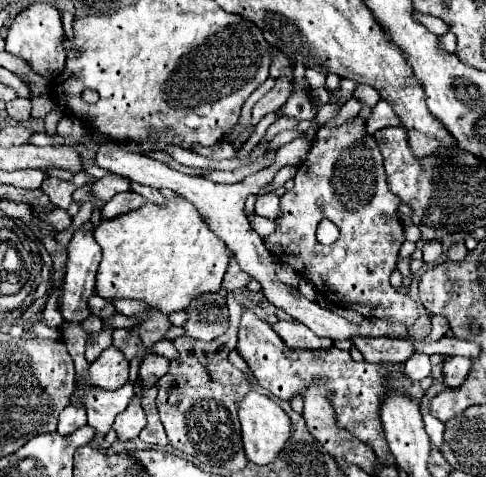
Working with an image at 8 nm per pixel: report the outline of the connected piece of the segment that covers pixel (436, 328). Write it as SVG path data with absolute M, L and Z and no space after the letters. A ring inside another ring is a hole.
M432 315L432 333L430 333L430 335L432 335L434 341L442 339L448 329L450 329L450 325L448 325L448 319L446 319L446 317L442 317L442 315Z

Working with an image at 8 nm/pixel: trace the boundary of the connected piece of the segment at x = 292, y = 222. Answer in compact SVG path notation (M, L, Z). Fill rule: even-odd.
M360 115L352 117L340 127L318 129L306 161L298 165L294 189L290 189L280 199L280 203L282 217L276 219L276 233L264 241L278 261L292 265L304 279L310 279L328 301L338 307L354 309L364 317L402 323L406 327L414 325L414 321L420 317L420 305L408 293L398 293L390 285L390 275L396 269L398 253L404 243L404 227L398 217L398 205L402 201L388 189L380 147L376 139L366 133L366 121ZM322 219L330 219L340 229L338 241L330 247L316 241L316 227Z

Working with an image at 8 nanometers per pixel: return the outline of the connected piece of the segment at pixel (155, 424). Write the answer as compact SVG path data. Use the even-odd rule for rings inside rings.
M156 387L148 389L144 395L142 395L142 407L144 407L144 413L146 413L146 427L141 431L138 436L139 439L150 445L162 445L166 447L168 445L168 439L166 439L166 433L164 433L164 427L160 423L160 417L158 417L158 411L156 411Z

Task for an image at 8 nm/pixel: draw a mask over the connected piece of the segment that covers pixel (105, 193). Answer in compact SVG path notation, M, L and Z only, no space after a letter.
M106 175L102 179L98 179L92 187L92 195L96 199L102 199L104 203L110 201L116 193L122 193L130 191L128 187L128 181L124 177L118 177L118 175Z

